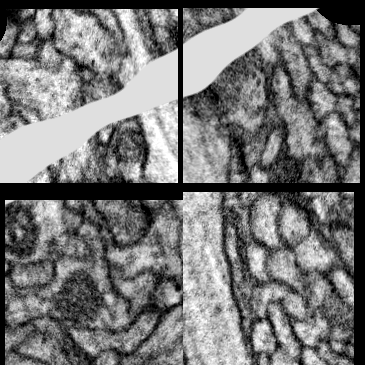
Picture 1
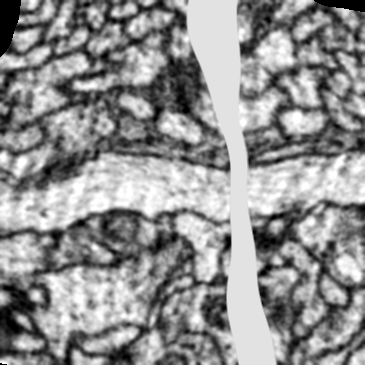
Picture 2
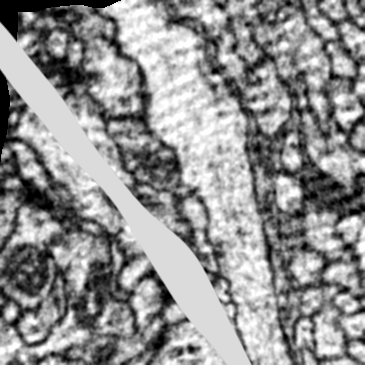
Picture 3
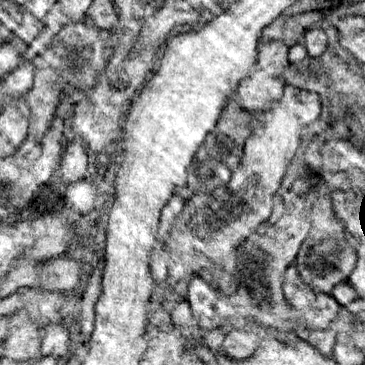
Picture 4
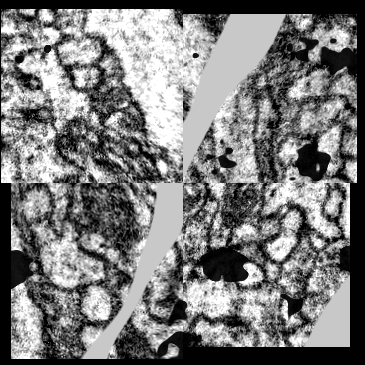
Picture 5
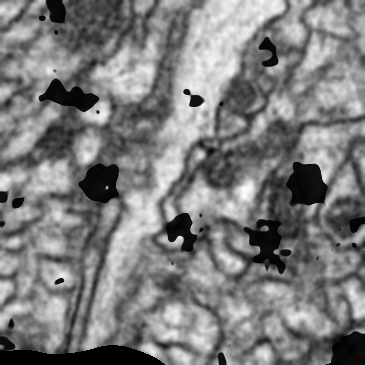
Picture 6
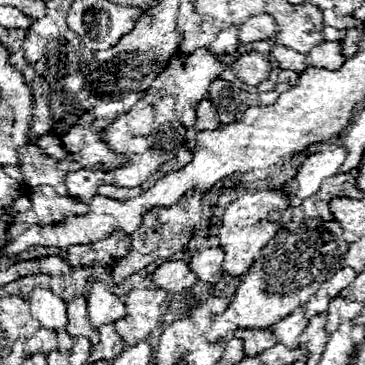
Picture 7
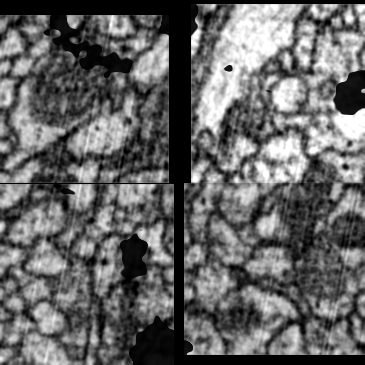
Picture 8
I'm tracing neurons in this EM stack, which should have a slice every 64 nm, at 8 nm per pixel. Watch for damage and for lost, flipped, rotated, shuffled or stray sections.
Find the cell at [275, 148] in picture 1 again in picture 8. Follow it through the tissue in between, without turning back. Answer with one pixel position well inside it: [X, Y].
[85, 172]

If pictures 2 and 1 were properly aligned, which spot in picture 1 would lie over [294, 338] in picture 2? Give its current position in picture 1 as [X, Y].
[55, 319]

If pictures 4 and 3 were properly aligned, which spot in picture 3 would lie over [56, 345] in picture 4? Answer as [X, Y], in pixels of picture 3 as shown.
[303, 339]

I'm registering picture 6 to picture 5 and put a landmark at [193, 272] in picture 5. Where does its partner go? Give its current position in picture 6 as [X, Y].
[319, 288]

